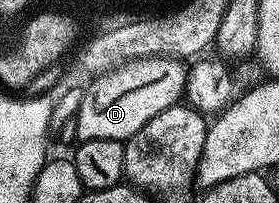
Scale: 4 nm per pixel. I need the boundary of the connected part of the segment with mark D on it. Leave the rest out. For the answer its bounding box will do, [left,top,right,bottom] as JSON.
[75,56,187,142]

